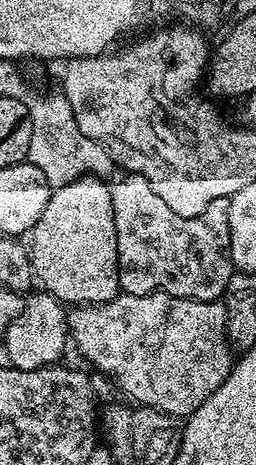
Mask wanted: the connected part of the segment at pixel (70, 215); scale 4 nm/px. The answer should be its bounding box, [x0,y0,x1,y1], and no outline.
[27,176,122,307]

